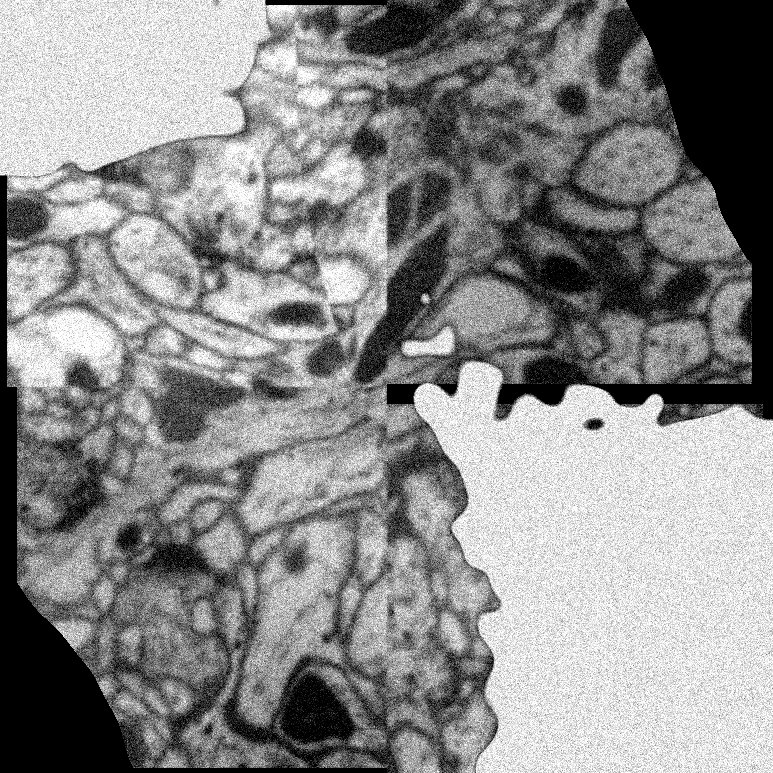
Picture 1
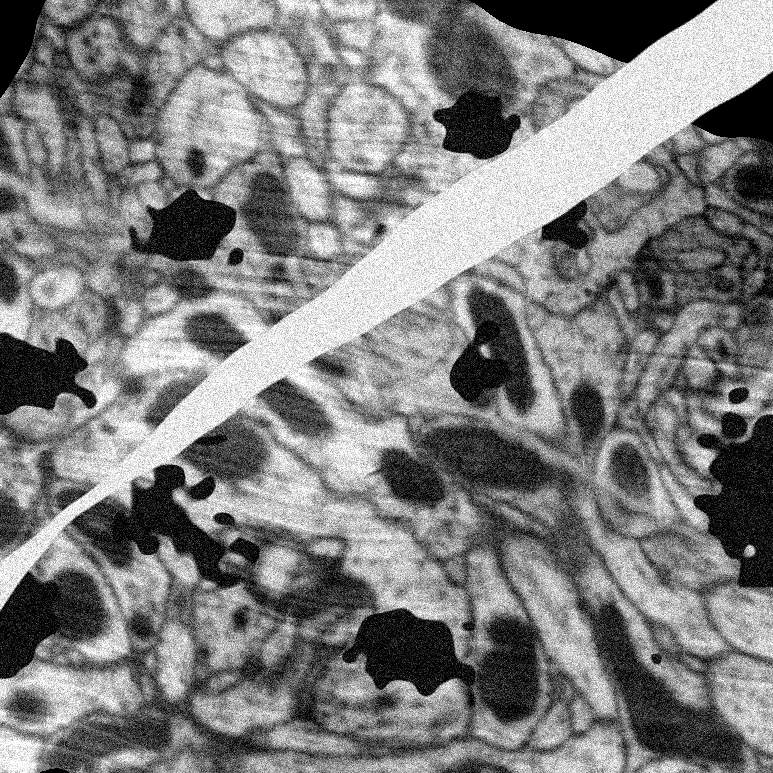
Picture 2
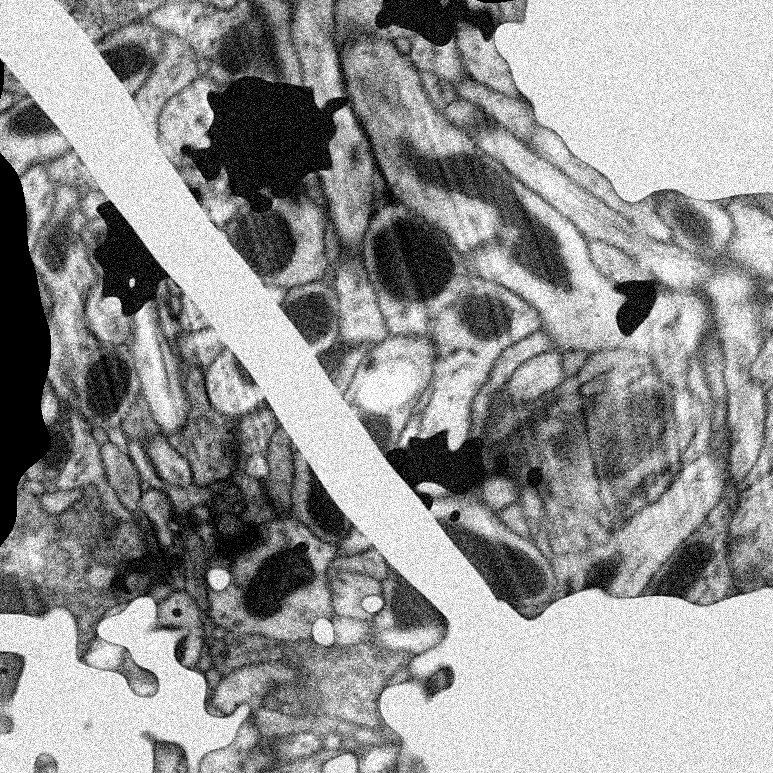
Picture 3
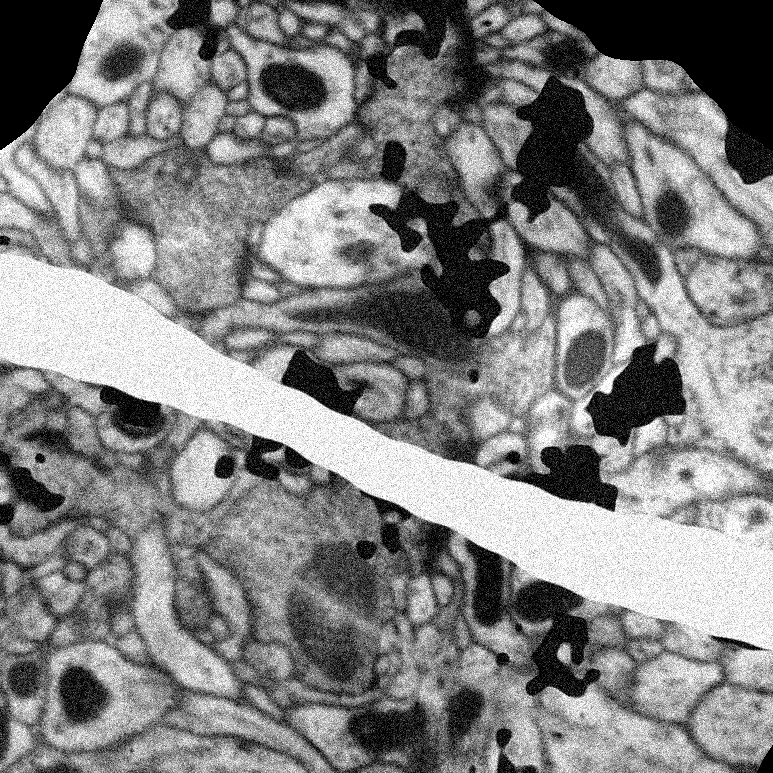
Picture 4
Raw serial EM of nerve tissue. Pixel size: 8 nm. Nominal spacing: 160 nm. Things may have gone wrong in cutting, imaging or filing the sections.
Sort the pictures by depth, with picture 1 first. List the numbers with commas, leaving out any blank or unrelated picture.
1, 2, 3, 4

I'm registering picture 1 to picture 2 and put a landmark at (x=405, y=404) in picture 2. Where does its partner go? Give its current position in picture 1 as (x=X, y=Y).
(x=336, y=399)

